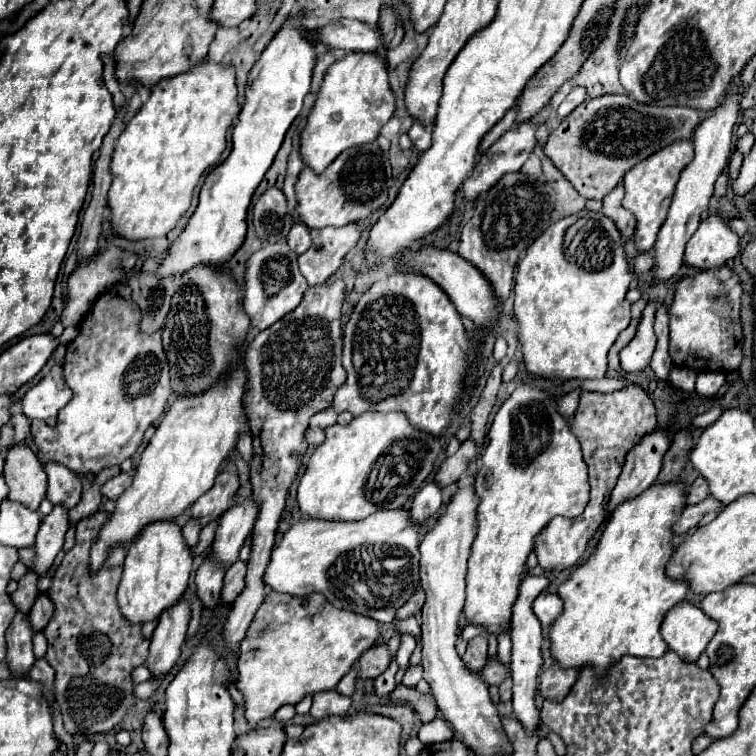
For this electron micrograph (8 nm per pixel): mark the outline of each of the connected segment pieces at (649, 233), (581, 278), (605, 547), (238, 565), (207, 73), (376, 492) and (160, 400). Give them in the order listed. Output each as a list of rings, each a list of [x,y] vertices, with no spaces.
[[[676,140],[672,146],[666,146],[658,152],[654,152],[652,156],[648,156],[640,164],[636,164],[630,172],[626,172],[626,176],[624,176],[626,196],[624,196],[622,204],[638,220],[636,232],[634,232],[634,242],[636,242],[638,252],[648,252],[654,248],[658,230],[662,228],[662,224],[668,216],[678,176],[690,164],[692,158],[694,158],[694,142],[692,140]]]
[[[582,210],[554,222],[526,254],[518,260],[514,286],[514,314],[520,324],[518,340],[522,344],[524,364],[530,374],[568,378],[602,378],[606,372],[606,354],[618,334],[630,324],[630,302],[626,300],[632,272],[624,254],[624,240],[616,224],[602,212]]]
[[[654,482],[644,494],[624,500],[606,524],[602,538],[594,554],[578,566],[570,580],[558,586],[558,596],[564,600],[564,612],[554,622],[550,630],[552,640],[552,658],[564,668],[582,668],[592,664],[596,670],[606,670],[610,664],[618,662],[624,654],[642,656],[642,658],[660,658],[668,650],[666,642],[660,636],[660,624],[666,612],[682,602],[690,592],[686,580],[674,580],[666,576],[666,566],[674,556],[674,522],[686,506],[686,486],[682,482]]]
[[[236,560],[224,576],[224,588],[222,588],[222,600],[224,602],[234,602],[238,594],[244,588],[244,576],[246,576],[246,564],[242,560]]]
[[[202,60],[192,70],[160,80],[152,86],[150,98],[126,124],[112,154],[112,186],[108,190],[108,206],[112,208],[110,222],[116,234],[128,240],[158,238],[168,234],[176,226],[182,214],[190,208],[192,192],[200,176],[220,164],[222,152],[226,148],[228,128],[240,112],[240,104],[236,98],[238,94],[234,66],[214,64],[210,60]]]
[[[364,412],[350,424],[334,424],[326,428],[326,440],[314,450],[308,460],[308,468],[298,484],[298,506],[300,512],[310,518],[322,520],[364,520],[380,510],[394,510],[406,506],[420,486],[428,480],[434,470],[438,456],[442,454],[442,444],[436,436],[420,432],[414,428],[404,412]]]
[[[128,284],[112,286],[92,304],[90,312],[80,322],[78,336],[68,344],[68,352],[64,358],[64,376],[74,392],[74,398],[62,408],[62,412],[58,412],[56,429],[44,421],[31,422],[31,436],[38,446],[37,456],[42,464],[48,460],[56,460],[78,474],[96,474],[106,466],[120,464],[138,450],[146,428],[152,426],[154,420],[164,412],[168,396],[172,392],[170,366],[162,348],[164,328],[154,334],[146,334],[140,330],[140,320],[142,312],[130,298]]]

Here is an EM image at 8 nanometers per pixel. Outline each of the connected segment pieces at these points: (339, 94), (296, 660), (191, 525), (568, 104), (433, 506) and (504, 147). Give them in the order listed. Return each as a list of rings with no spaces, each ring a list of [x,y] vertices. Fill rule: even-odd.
[[[348,52],[342,60],[336,60],[322,82],[316,104],[308,114],[308,122],[300,132],[302,160],[322,174],[328,164],[350,146],[362,146],[374,142],[380,128],[392,118],[396,100],[392,88],[388,88],[388,64],[386,56]]]
[[[270,592],[240,644],[238,688],[244,694],[250,726],[270,718],[282,704],[296,704],[306,694],[334,690],[378,636],[376,620],[334,608],[318,594],[310,594],[306,600],[306,596]]]
[[[188,518],[188,522],[184,524],[182,532],[184,532],[184,538],[186,538],[186,544],[192,544],[192,548],[198,544],[198,536],[200,536],[200,530],[202,530],[202,524],[198,518]]]
[[[574,86],[572,90],[570,90],[570,94],[564,98],[564,102],[558,106],[558,116],[560,118],[566,118],[576,106],[580,106],[584,100],[586,100],[588,96],[586,96],[586,90],[582,88],[582,86]]]
[[[430,482],[416,494],[410,512],[416,522],[422,522],[434,516],[440,510],[440,506],[442,506],[442,488],[436,482]]]
[[[528,120],[528,122],[520,122],[516,126],[512,126],[510,130],[506,130],[476,162],[472,174],[468,176],[468,180],[462,184],[462,190],[466,194],[466,198],[476,198],[480,192],[486,192],[486,188],[490,188],[492,184],[496,184],[504,174],[508,172],[518,172],[522,168],[522,164],[526,162],[528,154],[534,150],[536,146],[536,132],[538,132],[538,122]]]

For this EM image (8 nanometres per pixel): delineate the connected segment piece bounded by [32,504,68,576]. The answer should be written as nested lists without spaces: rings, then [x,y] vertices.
[[[54,504],[52,512],[42,518],[38,536],[36,536],[36,562],[34,572],[40,576],[54,564],[58,552],[64,546],[64,536],[68,530],[68,510],[64,504]]]

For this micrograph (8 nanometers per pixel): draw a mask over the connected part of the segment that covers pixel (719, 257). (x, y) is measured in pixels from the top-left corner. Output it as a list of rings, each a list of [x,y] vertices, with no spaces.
[[[714,212],[704,218],[686,244],[684,260],[700,270],[724,266],[726,260],[734,258],[740,250],[740,236],[730,228],[728,220]]]

